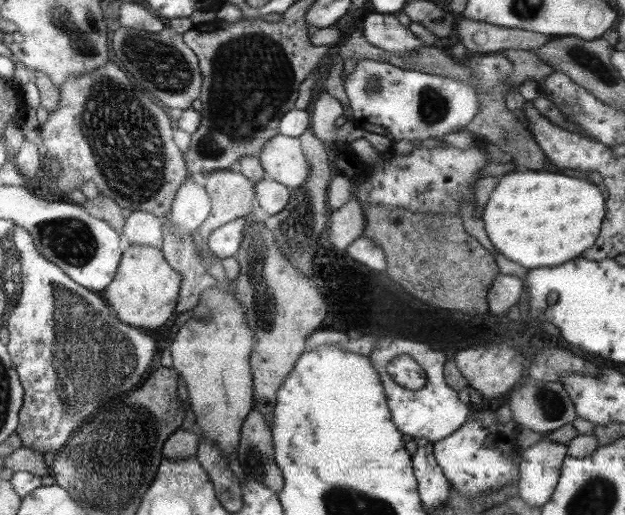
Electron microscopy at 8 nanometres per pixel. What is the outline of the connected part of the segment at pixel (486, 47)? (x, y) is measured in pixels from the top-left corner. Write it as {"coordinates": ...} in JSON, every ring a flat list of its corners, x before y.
{"coordinates":[[459,16,455,26,460,41,469,54,495,53,505,49,538,49,542,43,556,39,557,35,544,35,534,31,498,27,482,21]]}

